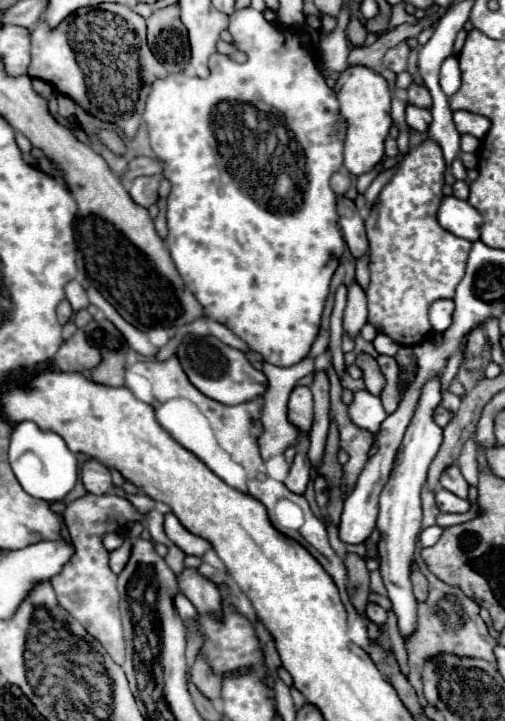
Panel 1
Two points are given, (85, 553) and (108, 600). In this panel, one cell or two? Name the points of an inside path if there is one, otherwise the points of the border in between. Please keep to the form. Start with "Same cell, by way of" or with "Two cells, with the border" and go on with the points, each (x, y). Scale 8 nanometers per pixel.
Same cell, by way of (92, 568)

